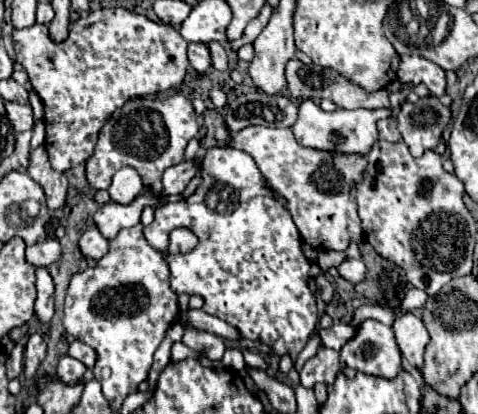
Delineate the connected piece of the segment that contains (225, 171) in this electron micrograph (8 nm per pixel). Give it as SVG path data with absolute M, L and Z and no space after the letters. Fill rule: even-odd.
M215 146L207 150L201 164L201 184L195 194L155 208L155 220L145 226L147 242L165 254L171 268L171 290L181 294L199 294L205 304L203 310L233 324L243 338L261 340L273 348L277 356L291 356L295 362L307 340L317 328L319 316L315 298L309 290L309 262L301 254L301 236L295 228L283 202L265 188L263 176L255 160L241 150L229 146ZM175 228L189 228L197 238L197 246L185 254L169 254L169 234Z

